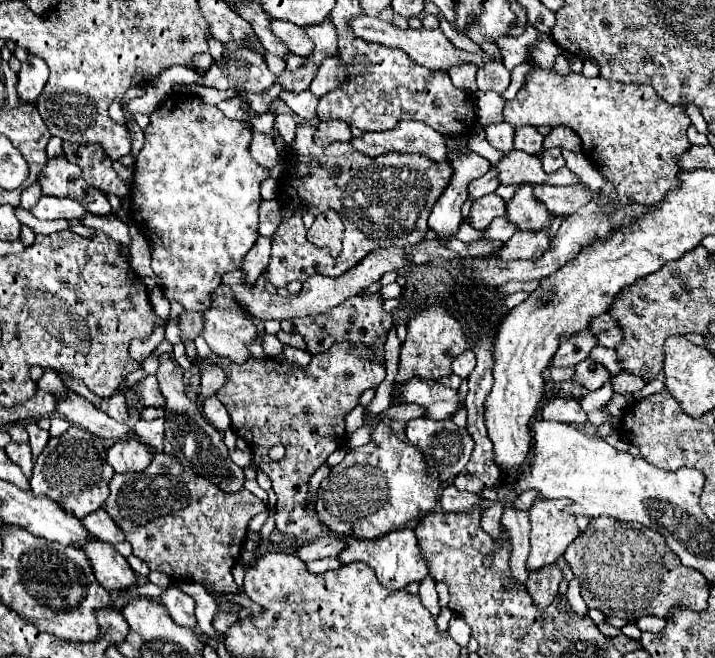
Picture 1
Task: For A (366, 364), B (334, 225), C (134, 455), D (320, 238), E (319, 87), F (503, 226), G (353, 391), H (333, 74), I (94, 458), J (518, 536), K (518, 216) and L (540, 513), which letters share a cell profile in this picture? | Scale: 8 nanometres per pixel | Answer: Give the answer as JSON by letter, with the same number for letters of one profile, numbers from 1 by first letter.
{"A":1,"B":2,"C":3,"D":2,"E":4,"F":5,"G":1,"H":4,"I":6,"J":7,"K":8,"L":9}

